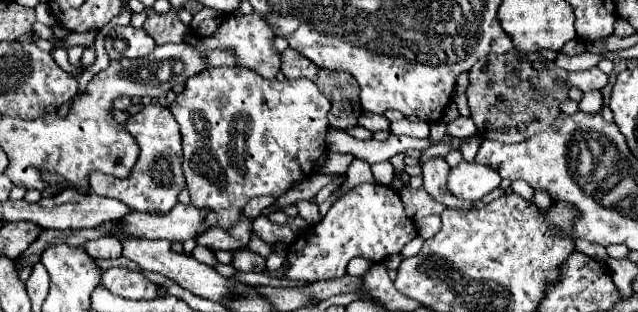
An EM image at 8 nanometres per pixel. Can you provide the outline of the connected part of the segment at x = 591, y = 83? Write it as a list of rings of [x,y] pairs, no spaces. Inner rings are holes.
[[[592,67],[588,71],[576,71],[570,73],[570,85],[578,87],[580,91],[594,91],[594,89],[602,89],[608,83],[608,75],[602,73],[598,67]]]

